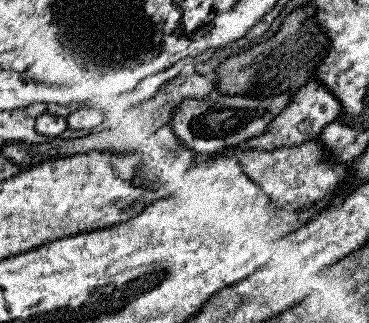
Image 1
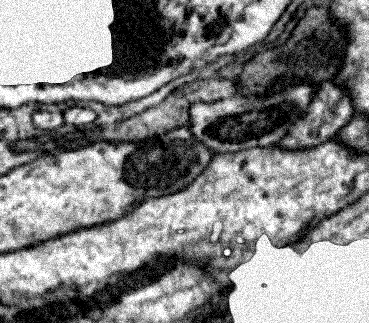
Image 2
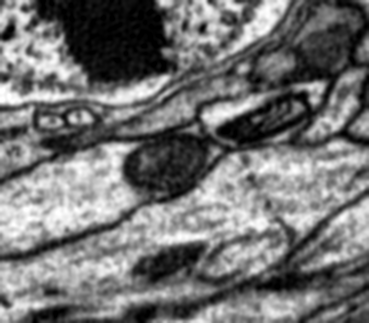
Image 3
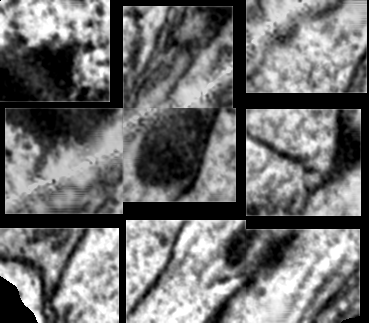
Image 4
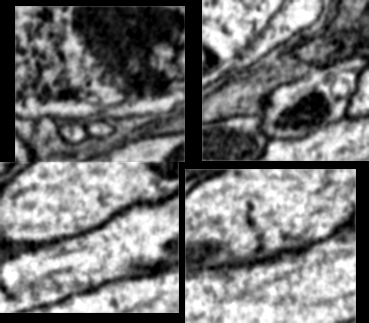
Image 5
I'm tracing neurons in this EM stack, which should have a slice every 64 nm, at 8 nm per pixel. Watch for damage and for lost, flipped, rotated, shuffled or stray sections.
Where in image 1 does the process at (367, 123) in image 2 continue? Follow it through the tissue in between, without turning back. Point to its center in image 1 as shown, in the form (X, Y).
(345, 144)

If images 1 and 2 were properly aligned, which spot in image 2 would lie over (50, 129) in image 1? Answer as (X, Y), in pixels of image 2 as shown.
(43, 123)

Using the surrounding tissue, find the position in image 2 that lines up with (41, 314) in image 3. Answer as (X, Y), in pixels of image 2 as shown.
(41, 314)

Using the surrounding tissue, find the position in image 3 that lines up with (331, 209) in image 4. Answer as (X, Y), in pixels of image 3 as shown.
(279, 287)

